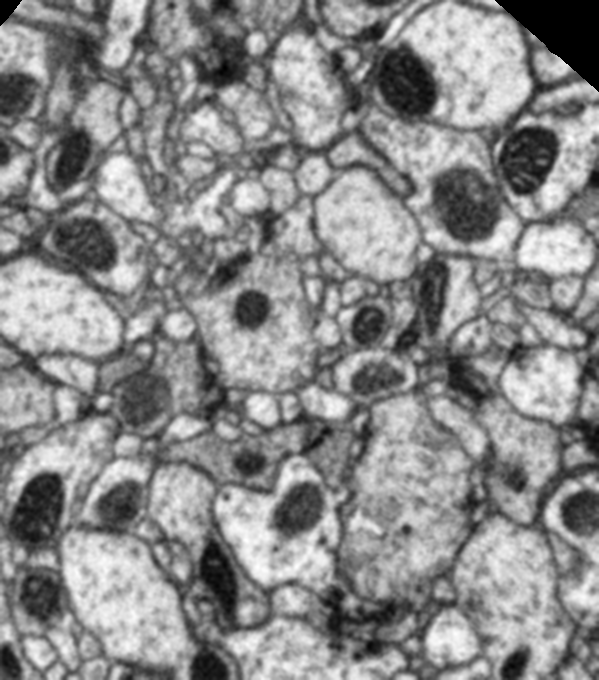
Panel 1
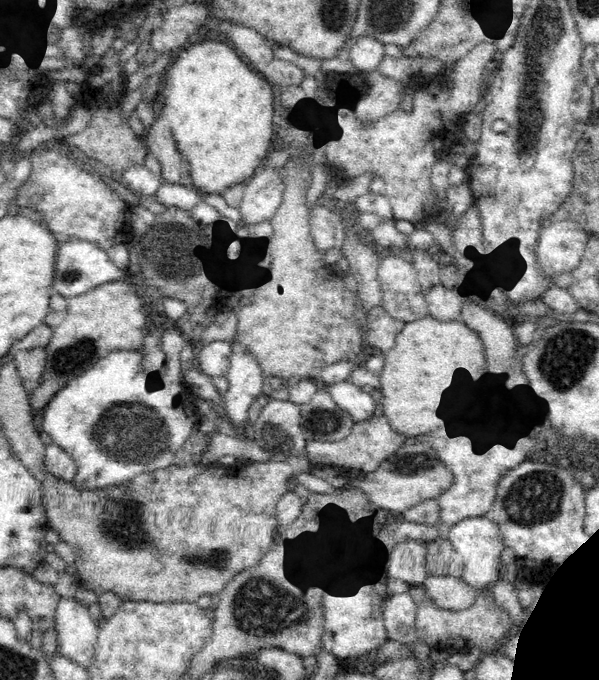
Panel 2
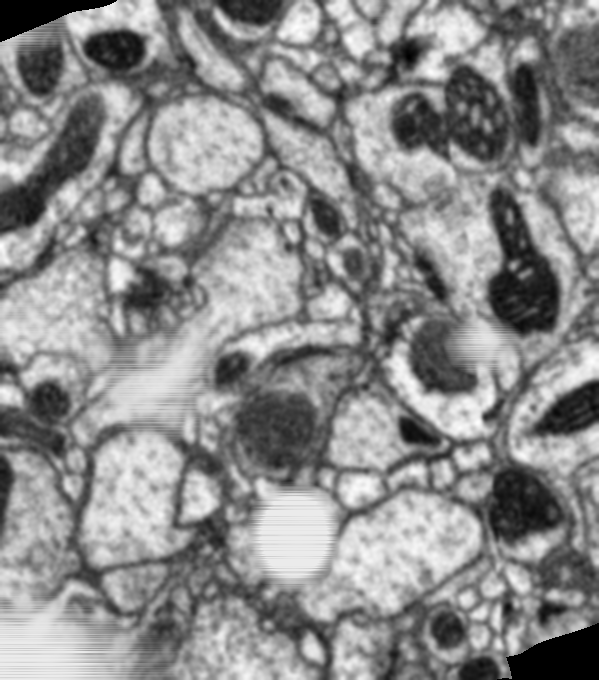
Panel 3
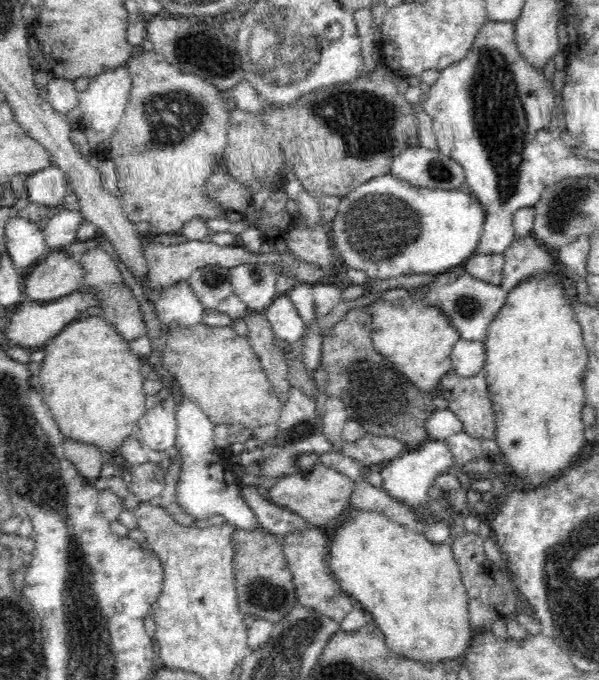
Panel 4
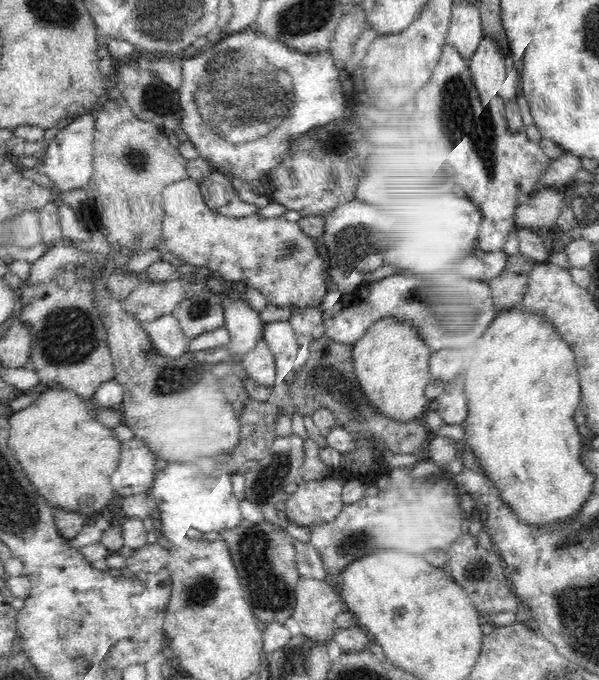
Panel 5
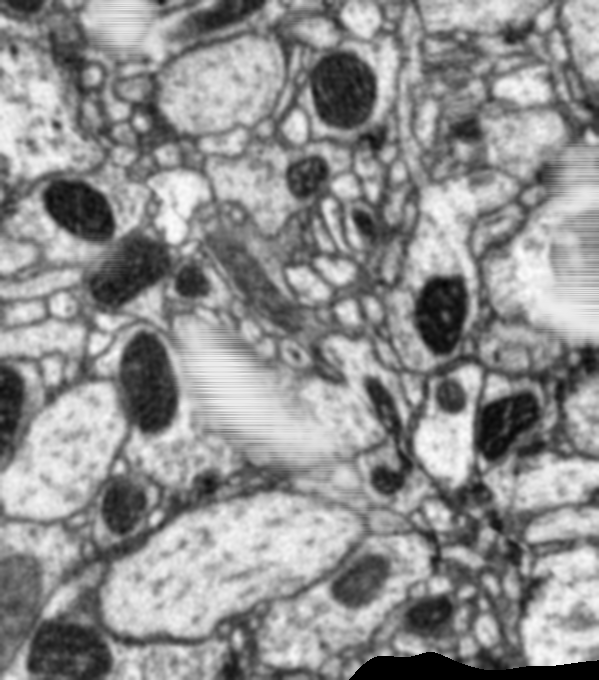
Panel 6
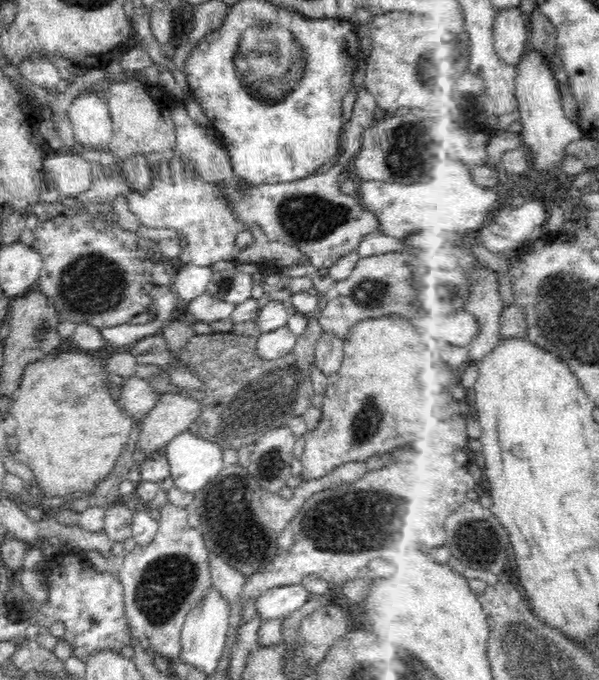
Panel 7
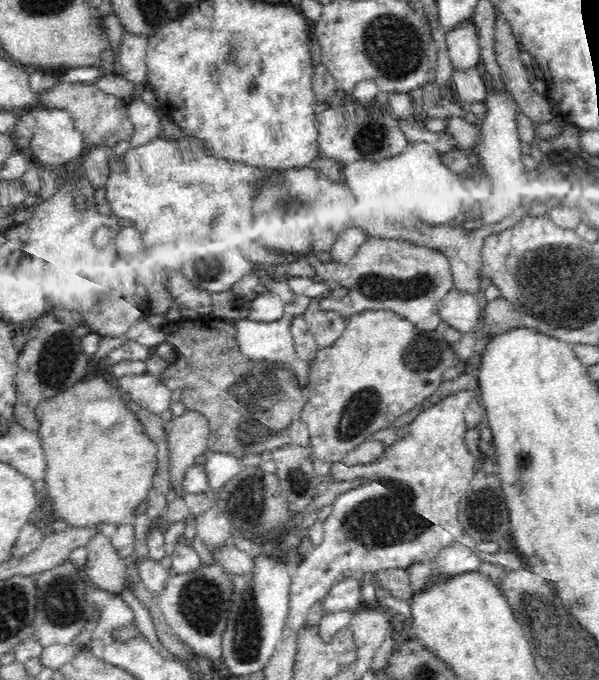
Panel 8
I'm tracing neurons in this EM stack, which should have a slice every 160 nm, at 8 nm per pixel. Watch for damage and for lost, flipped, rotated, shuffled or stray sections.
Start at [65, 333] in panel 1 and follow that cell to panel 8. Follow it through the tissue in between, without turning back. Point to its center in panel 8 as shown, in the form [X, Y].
[466, 620]

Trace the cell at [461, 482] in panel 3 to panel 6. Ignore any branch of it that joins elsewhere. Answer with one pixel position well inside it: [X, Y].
[384, 522]

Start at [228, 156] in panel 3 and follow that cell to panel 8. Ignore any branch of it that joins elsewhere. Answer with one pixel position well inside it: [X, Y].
[99, 463]

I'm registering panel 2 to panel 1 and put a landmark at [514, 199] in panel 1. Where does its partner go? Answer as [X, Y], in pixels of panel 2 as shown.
[504, 503]

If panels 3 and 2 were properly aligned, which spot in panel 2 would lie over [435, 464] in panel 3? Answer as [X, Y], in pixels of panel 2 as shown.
[51, 348]

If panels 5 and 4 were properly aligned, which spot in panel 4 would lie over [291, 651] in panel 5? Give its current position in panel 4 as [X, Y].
[280, 638]

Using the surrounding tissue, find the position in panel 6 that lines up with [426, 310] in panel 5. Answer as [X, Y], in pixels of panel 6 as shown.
[392, 462]

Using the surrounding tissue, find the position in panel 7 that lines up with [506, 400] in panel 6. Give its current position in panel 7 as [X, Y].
[395, 154]

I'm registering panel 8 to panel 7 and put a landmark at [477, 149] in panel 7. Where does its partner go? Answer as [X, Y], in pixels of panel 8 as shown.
[442, 142]

